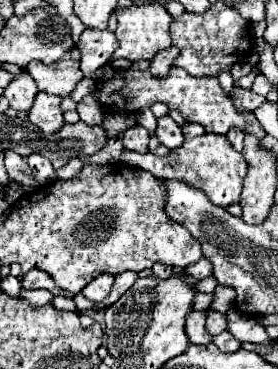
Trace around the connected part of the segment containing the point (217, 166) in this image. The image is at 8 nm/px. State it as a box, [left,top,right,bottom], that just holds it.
[121,133,247,207]

